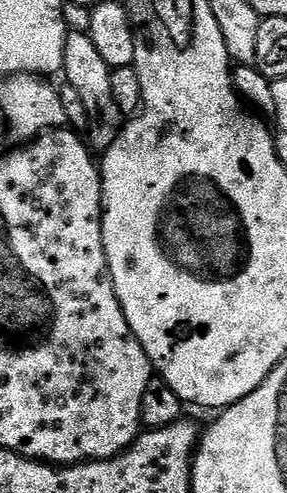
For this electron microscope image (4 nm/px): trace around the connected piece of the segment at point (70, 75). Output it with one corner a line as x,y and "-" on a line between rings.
69,30
66,37
62,75
63,78
68,78
65,79
67,86
78,92
82,105
86,105
86,117
88,118
86,142
89,148
96,153
106,152
110,149
110,145
114,145
114,141
120,135
126,122
126,117
120,112
114,101
114,91
110,89
112,72
113,68
108,67
106,61
102,61
102,57
87,30

